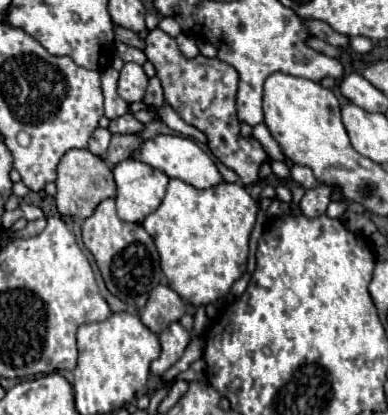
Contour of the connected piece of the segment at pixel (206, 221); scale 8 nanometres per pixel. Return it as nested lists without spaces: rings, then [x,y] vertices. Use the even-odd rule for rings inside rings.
[[[177,178],[169,180],[167,194],[161,206],[143,220],[143,228],[155,240],[161,258],[161,270],[167,278],[169,288],[173,288],[185,302],[193,306],[205,306],[227,296],[233,282],[239,280],[247,268],[249,236],[255,228],[257,210],[259,210],[257,202],[247,194],[247,190],[241,184],[221,182],[215,188],[199,190]]]

